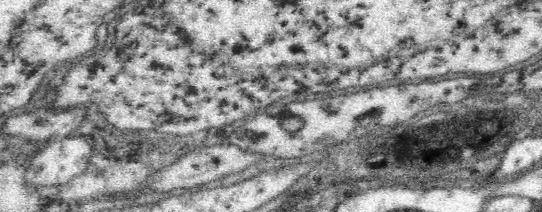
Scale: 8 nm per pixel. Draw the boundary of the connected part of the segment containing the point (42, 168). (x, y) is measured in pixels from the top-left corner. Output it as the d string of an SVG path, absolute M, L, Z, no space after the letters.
M72 134L63 139L46 143L46 148L38 152L26 172L26 181L34 186L54 186L64 184L80 176L90 162L92 146L82 136Z

